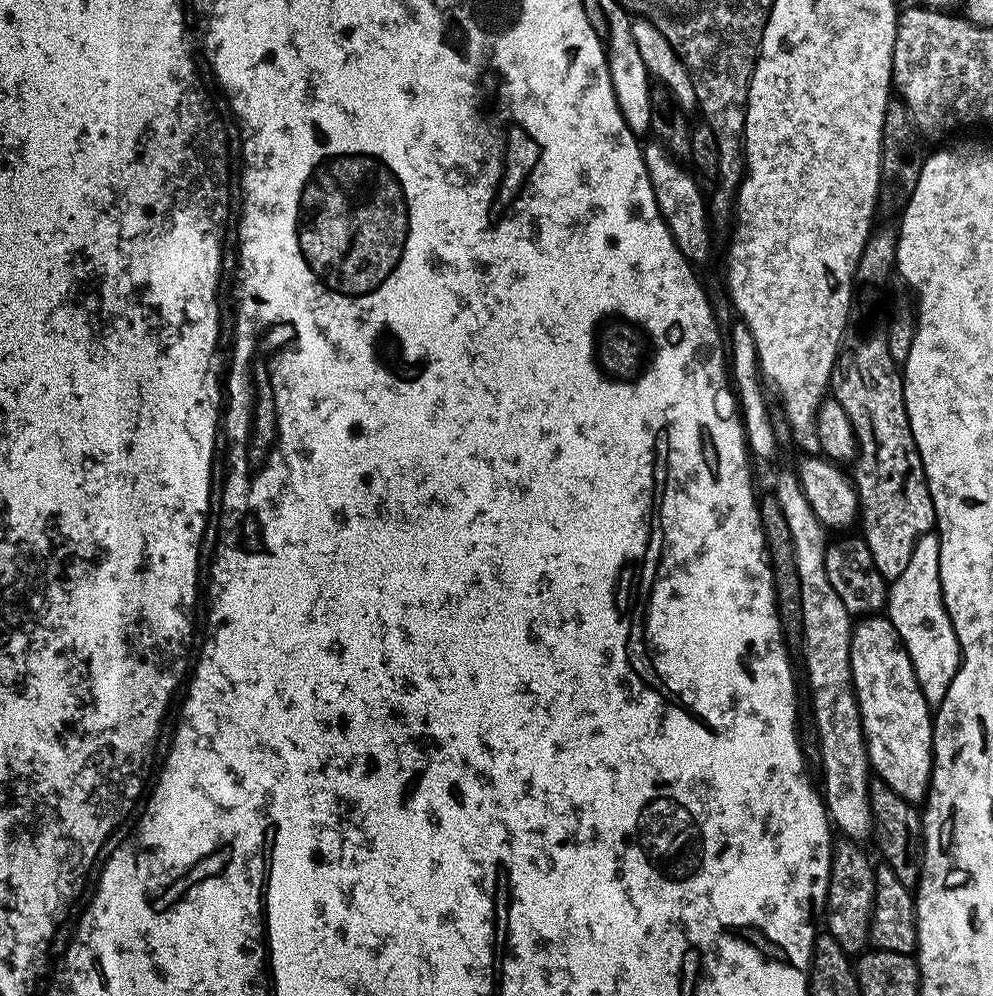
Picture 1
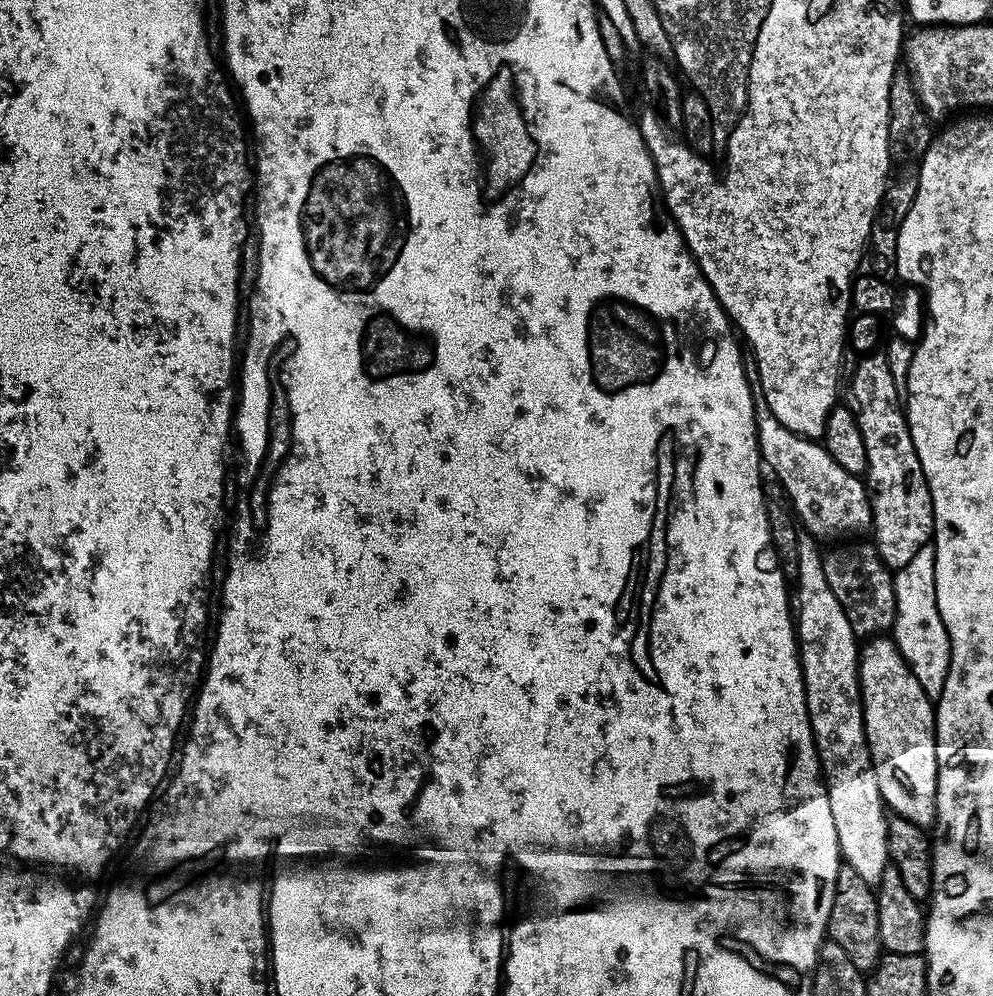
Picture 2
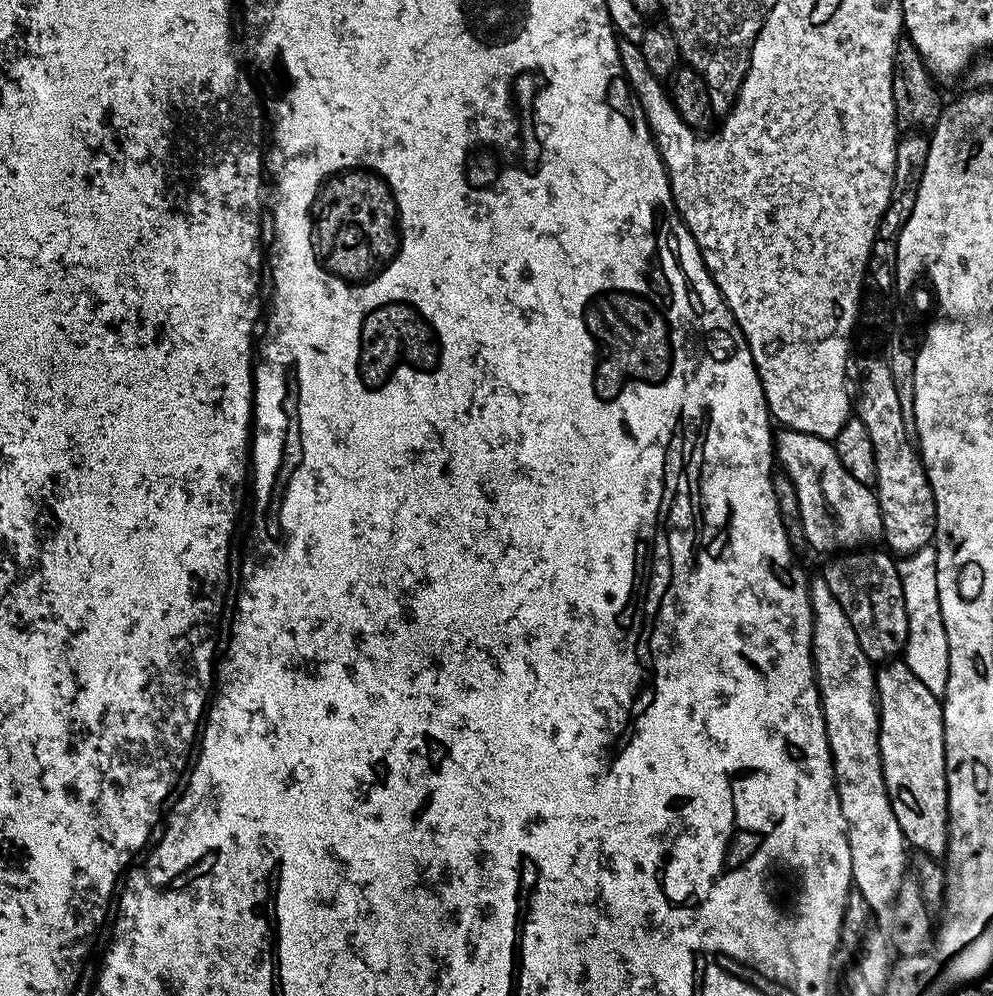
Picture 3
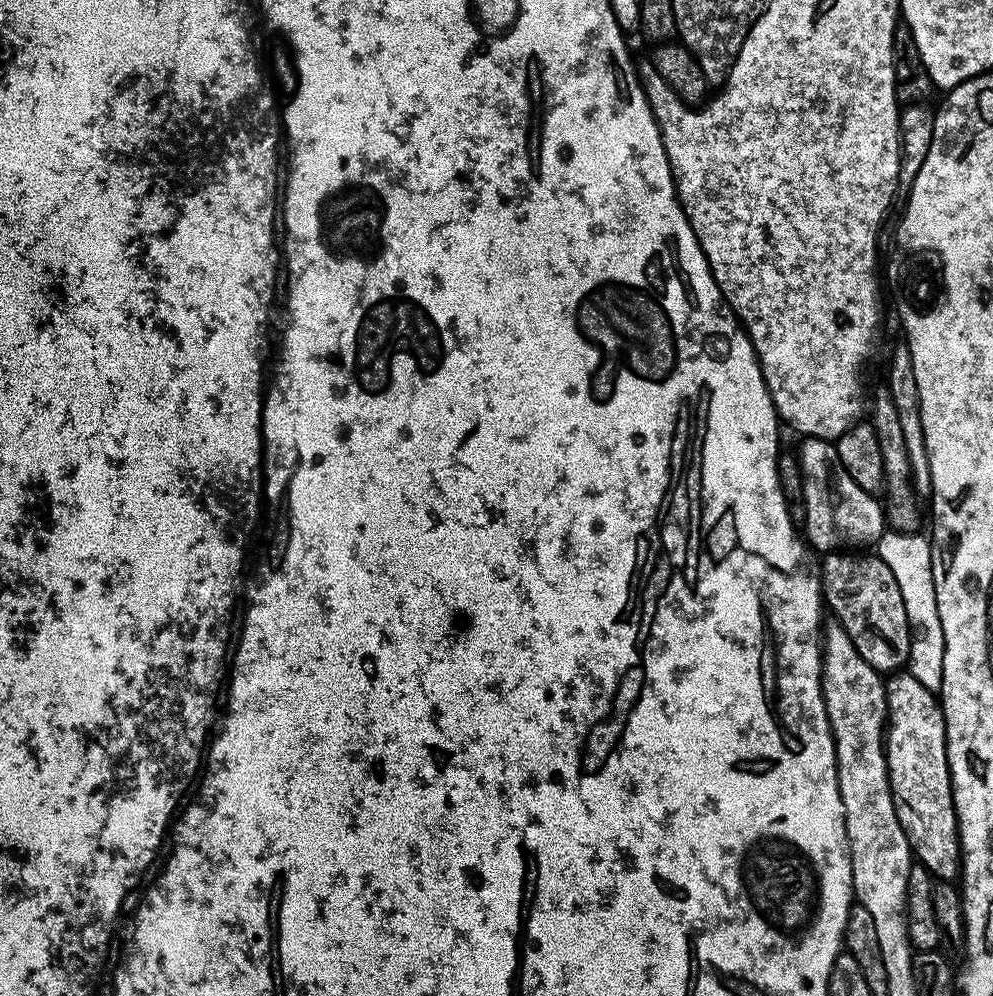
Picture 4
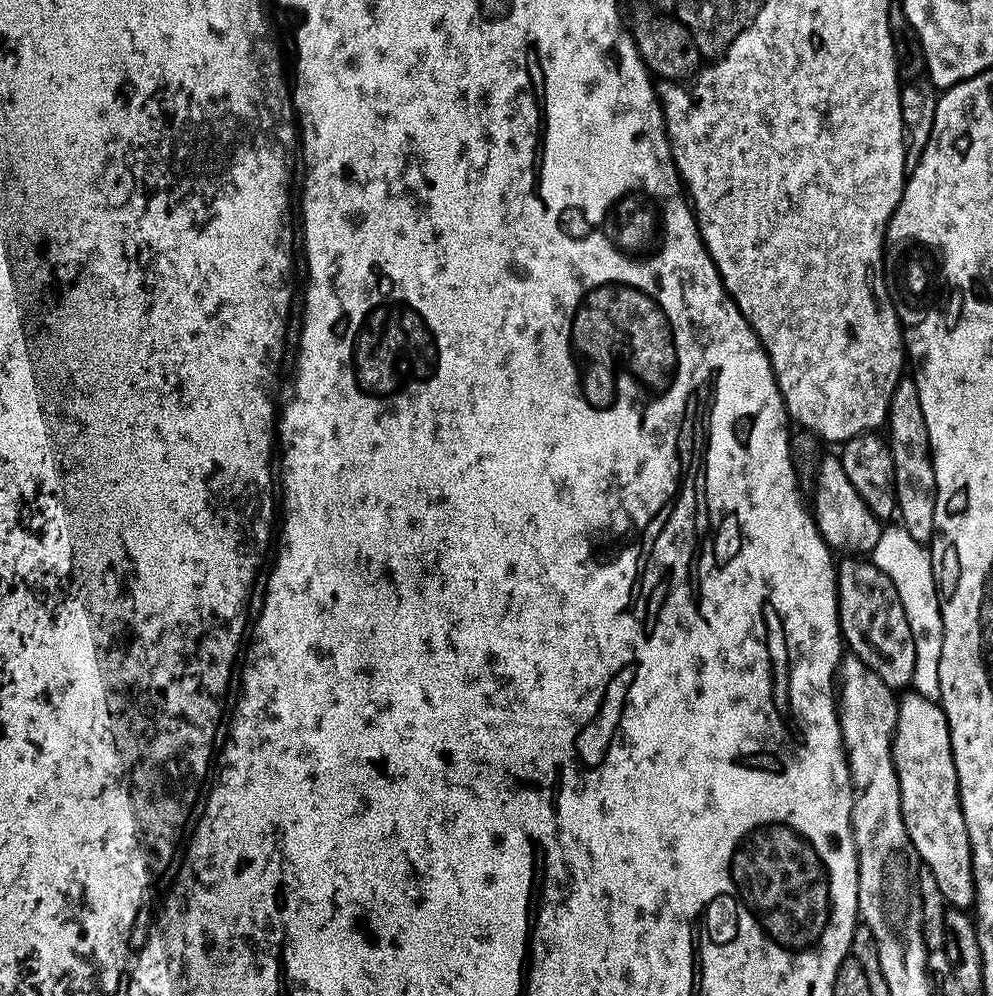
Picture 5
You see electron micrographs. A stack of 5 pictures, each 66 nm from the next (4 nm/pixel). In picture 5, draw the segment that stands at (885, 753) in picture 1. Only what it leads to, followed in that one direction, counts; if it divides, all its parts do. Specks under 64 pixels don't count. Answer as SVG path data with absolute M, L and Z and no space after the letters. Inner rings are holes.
M908 690L898 700L892 757L902 798L902 822L919 863L934 874L934 882L938 882L938 890L942 890L945 905L968 910L975 905L976 887L970 838L960 805L950 726L943 708L935 699L928 698L915 690Z

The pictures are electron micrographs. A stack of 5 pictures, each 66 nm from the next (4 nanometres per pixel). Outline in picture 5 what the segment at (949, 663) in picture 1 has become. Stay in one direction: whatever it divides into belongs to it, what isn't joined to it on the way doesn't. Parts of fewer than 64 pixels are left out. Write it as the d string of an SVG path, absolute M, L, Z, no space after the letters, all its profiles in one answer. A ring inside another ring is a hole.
M902 526L896 528L885 527L878 540L878 544L874 546L870 553L870 559L873 564L878 566L878 570L882 570L882 574L886 574L886 578L890 578L890 582L894 582L894 590L898 590L898 598L902 598L902 610L906 610L906 622L910 622L910 634L914 634L914 678L911 687L915 691L924 694L932 688L939 689L938 682L938 662L942 658L942 642L944 641L944 627L942 626L942 614L940 613L941 593L936 593L938 581L934 570L932 569L932 554L925 545L914 542L914 538L910 538L910 534L906 534L906 530Z

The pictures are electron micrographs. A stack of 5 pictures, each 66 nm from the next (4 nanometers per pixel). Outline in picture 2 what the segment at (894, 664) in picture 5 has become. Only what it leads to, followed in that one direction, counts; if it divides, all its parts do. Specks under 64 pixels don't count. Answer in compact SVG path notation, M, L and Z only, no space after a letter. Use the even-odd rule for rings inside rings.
M840 542L832 548L829 552L823 553L824 558L824 573L826 574L826 582L830 582L830 590L834 590L834 598L838 598L838 602L842 602L842 610L846 610L846 618L850 622L850 626L854 630L854 634L858 638L871 638L881 634L891 633L892 628L896 625L896 582L894 579L893 569L887 568L882 562L882 558L878 554L875 543L868 542L868 544L846 544L850 542Z

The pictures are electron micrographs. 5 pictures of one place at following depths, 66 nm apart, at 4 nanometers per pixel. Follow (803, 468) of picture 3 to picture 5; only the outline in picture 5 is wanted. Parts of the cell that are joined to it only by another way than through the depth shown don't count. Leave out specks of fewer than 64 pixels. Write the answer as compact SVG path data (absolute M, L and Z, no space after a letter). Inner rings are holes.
M832 455L823 457L816 468L814 485L814 506L812 513L816 528L833 551L842 551L842 554L870 554L878 544L883 532L881 521L866 506L861 495L851 485L845 471L842 470L839 457Z

